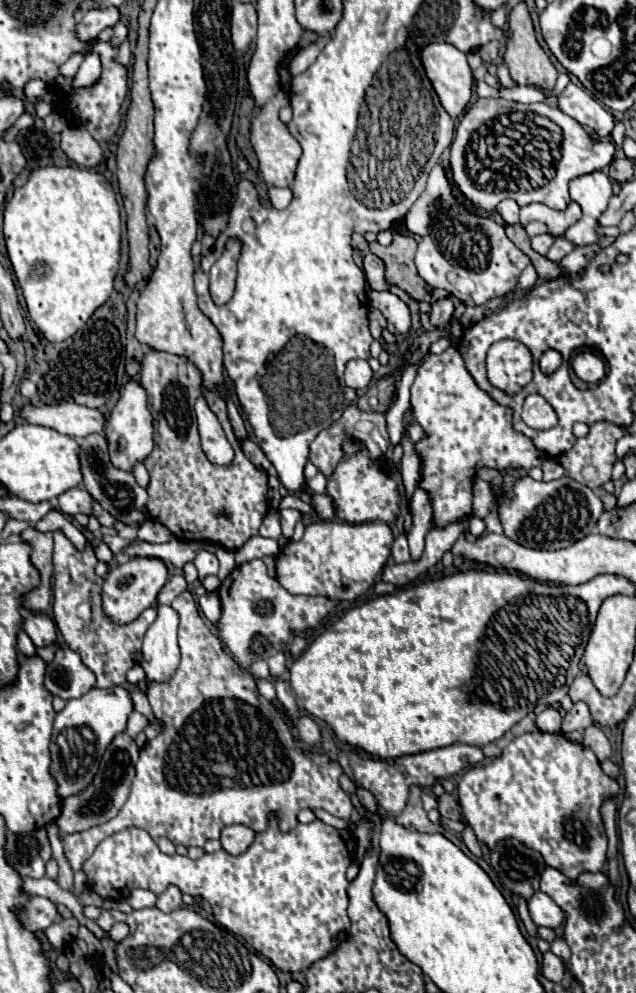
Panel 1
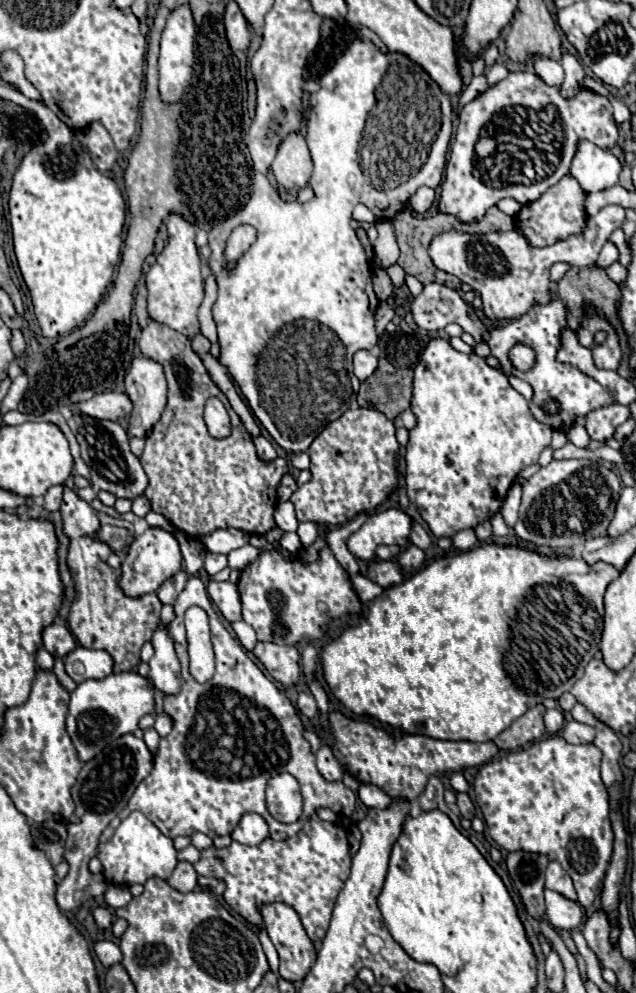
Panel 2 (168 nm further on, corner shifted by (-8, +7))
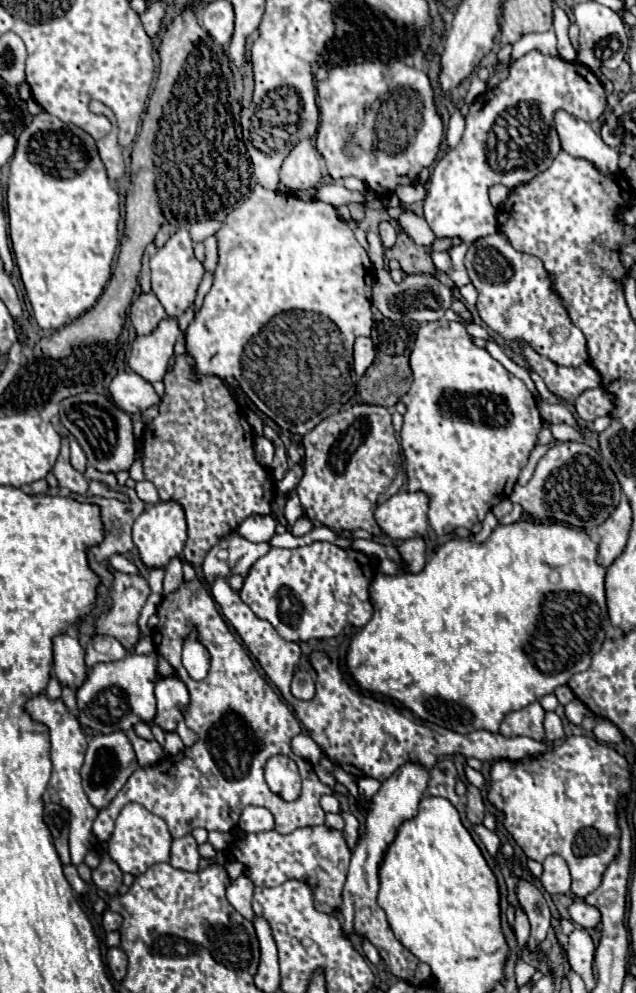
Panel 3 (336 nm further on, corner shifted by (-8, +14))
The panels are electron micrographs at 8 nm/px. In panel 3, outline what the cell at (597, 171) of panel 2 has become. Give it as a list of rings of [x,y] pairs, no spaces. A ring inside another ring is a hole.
[[[562,109],[556,111],[554,125],[562,143],[562,149],[574,157],[582,157],[592,161],[602,173],[616,173],[618,167],[618,151],[604,145],[600,135],[578,117],[564,113]]]

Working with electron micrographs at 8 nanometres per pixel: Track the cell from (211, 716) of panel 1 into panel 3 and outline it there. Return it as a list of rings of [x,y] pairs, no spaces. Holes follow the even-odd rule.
[[[198,579],[184,581],[174,593],[164,595],[156,615],[160,619],[152,629],[156,653],[178,671],[190,693],[190,707],[184,719],[198,735],[198,743],[182,749],[174,757],[168,755],[150,769],[136,769],[108,809],[102,809],[96,817],[92,829],[94,835],[98,835],[100,841],[110,839],[116,817],[128,801],[144,805],[150,813],[158,813],[158,817],[168,823],[172,837],[190,835],[196,827],[204,827],[206,831],[230,831],[236,827],[244,805],[266,807],[276,819],[276,831],[282,835],[292,833],[298,827],[322,825],[324,811],[320,807],[320,797],[332,793],[332,789],[320,783],[308,761],[292,753],[290,737],[302,733],[298,719],[276,689],[262,679],[248,651],[230,633],[210,591]],[[190,633],[196,633],[198,641],[210,653],[210,671],[202,681],[194,681],[180,661],[184,639]],[[278,753],[288,755],[300,769],[302,791],[292,803],[274,795],[264,779],[266,761]]]

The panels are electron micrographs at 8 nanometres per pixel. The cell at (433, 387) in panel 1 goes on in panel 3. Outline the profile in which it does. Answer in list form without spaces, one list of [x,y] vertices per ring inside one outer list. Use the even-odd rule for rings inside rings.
[[[442,319],[420,325],[410,353],[410,369],[414,379],[408,393],[402,397],[406,413],[400,431],[408,489],[424,491],[430,497],[428,523],[436,535],[450,535],[458,527],[470,529],[474,523],[482,521],[496,503],[512,493],[522,467],[528,463],[528,455],[542,429],[536,399],[518,377],[508,373],[486,349],[478,347],[458,321],[450,323]]]

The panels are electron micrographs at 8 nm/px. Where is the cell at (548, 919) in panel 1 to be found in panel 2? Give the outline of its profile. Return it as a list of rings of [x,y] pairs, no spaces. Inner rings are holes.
[[[544,890],[544,898],[546,898],[546,918],[554,928],[574,930],[582,924],[584,910],[578,902],[572,902],[560,896],[560,892],[552,890]]]

